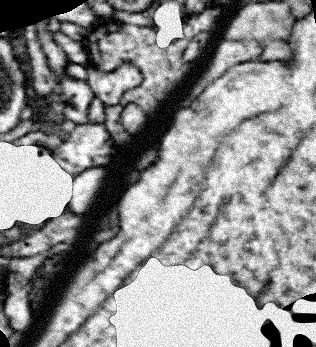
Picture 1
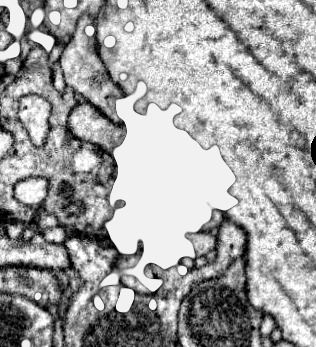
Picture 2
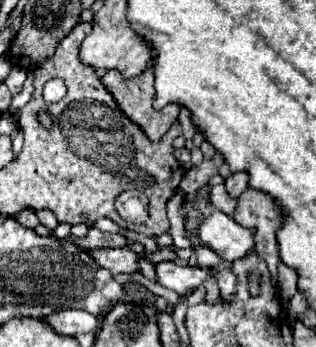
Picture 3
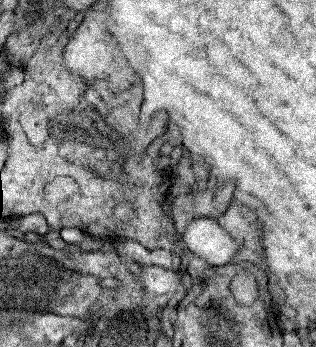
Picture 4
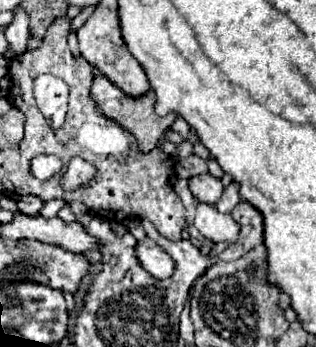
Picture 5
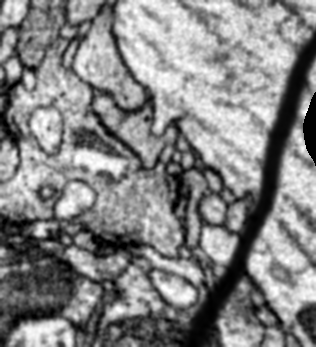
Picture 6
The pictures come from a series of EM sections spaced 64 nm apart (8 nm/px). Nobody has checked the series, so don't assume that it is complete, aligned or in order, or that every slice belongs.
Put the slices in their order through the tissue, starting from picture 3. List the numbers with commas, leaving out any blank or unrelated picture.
3, 4, 6, 5, 2, 1

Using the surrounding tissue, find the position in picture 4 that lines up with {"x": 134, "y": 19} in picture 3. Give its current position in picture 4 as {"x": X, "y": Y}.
{"x": 123, "y": 24}

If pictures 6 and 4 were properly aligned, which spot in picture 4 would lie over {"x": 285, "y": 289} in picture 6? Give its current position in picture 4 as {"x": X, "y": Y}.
{"x": 302, "y": 296}

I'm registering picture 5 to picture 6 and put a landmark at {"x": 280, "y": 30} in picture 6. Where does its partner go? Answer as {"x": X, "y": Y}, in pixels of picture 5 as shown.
{"x": 279, "y": 8}

